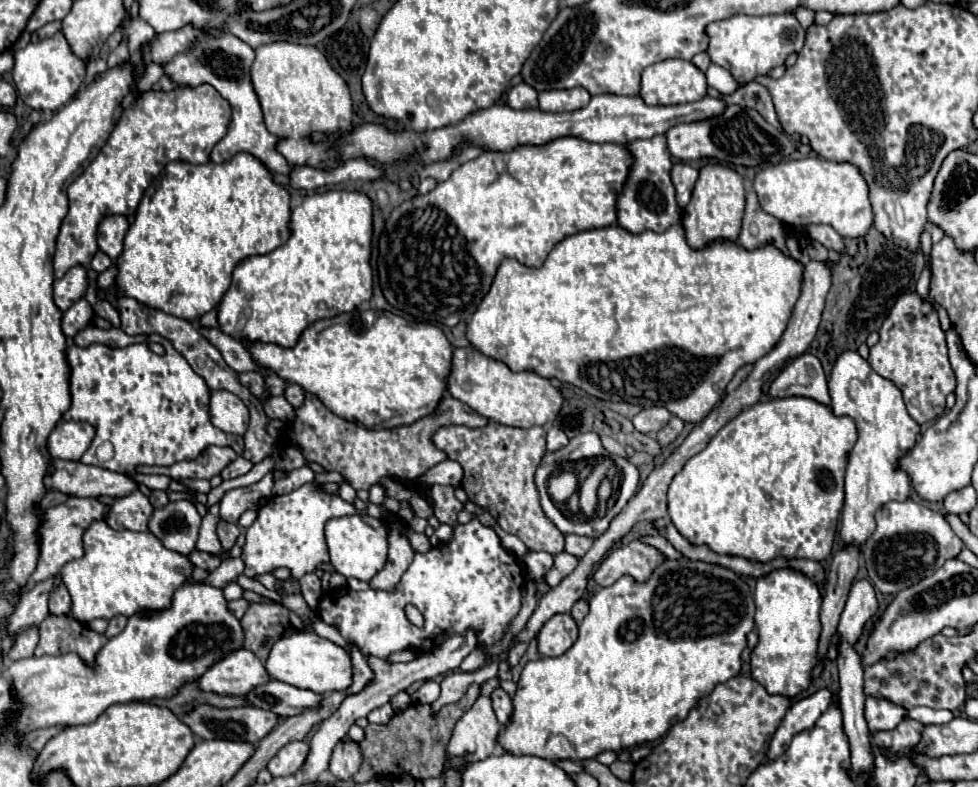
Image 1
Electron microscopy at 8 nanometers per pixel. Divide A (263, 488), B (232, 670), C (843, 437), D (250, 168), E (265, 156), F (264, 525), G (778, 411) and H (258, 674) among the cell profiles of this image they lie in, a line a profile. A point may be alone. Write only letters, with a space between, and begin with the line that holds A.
A
B H
C G
D
E
F

